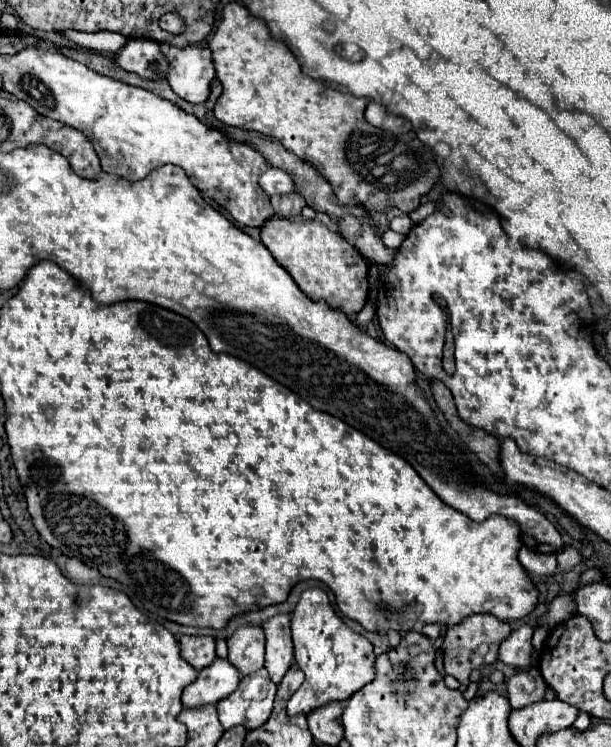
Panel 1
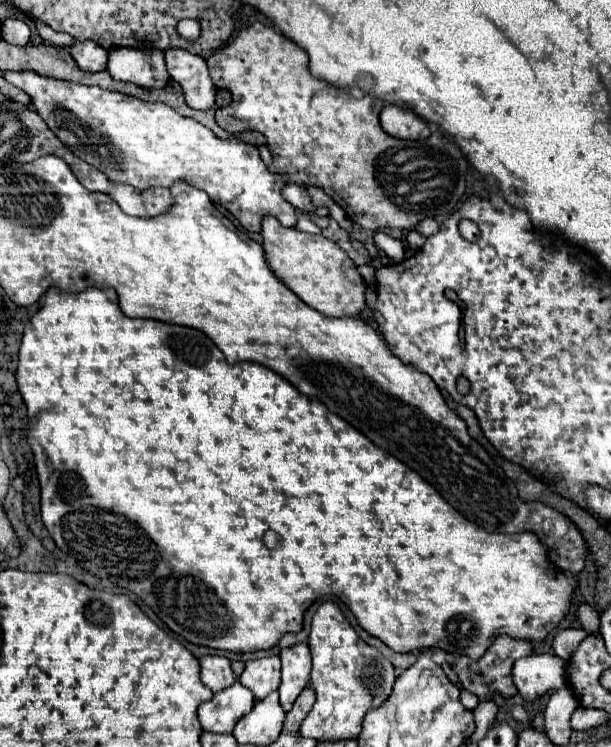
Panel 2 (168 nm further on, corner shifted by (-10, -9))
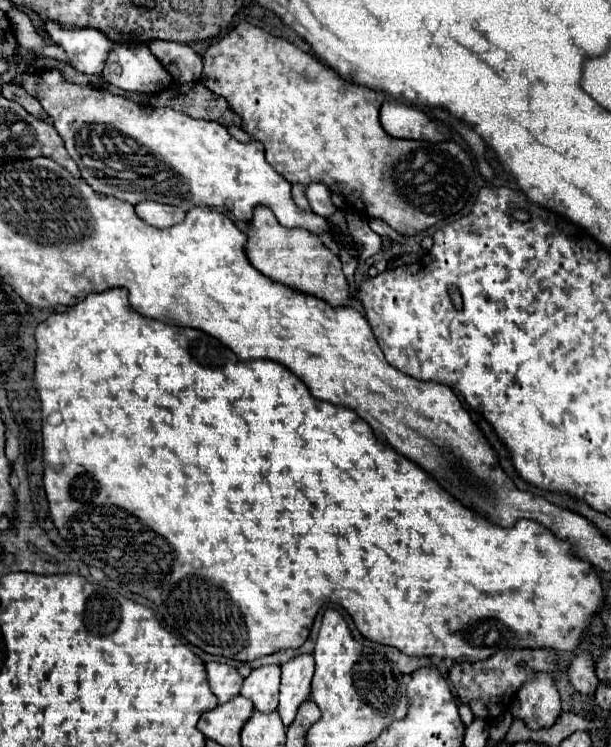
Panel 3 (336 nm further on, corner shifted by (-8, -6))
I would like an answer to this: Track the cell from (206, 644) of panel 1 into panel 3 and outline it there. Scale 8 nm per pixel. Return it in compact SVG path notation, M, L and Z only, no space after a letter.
M207 663L207 677L209 677L211 691L217 695L219 703L227 703L229 699L237 697L241 691L243 677L231 665Z

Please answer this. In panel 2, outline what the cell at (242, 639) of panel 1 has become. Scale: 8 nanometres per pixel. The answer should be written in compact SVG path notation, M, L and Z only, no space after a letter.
M265 656L245 662L245 670L239 682L255 694L255 700L261 700L269 692L279 688L279 678L281 678L279 656Z

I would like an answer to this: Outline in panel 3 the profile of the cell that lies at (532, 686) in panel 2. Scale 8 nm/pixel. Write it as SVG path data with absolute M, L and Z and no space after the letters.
M537 675L515 695L511 715L521 719L529 729L539 731L553 727L561 715L561 699L551 675Z

